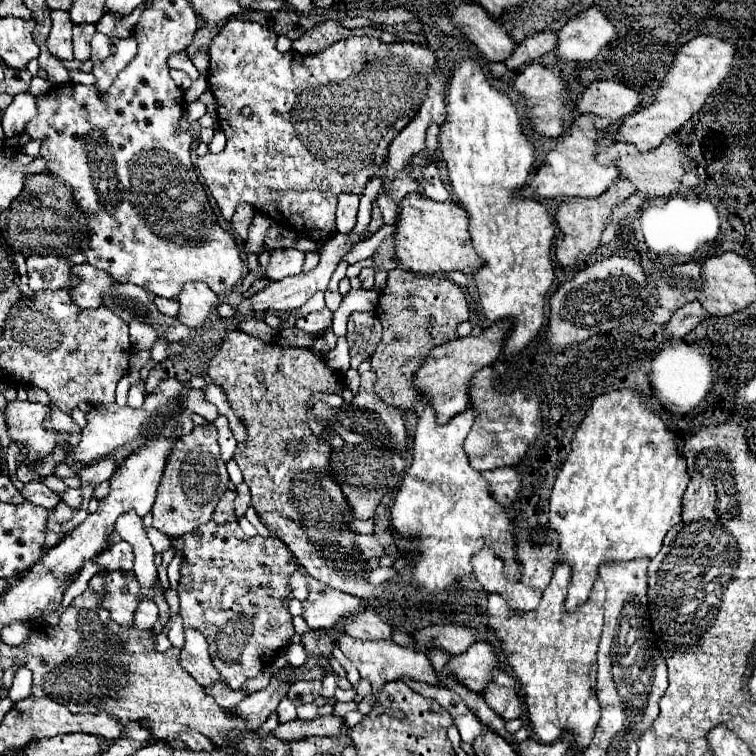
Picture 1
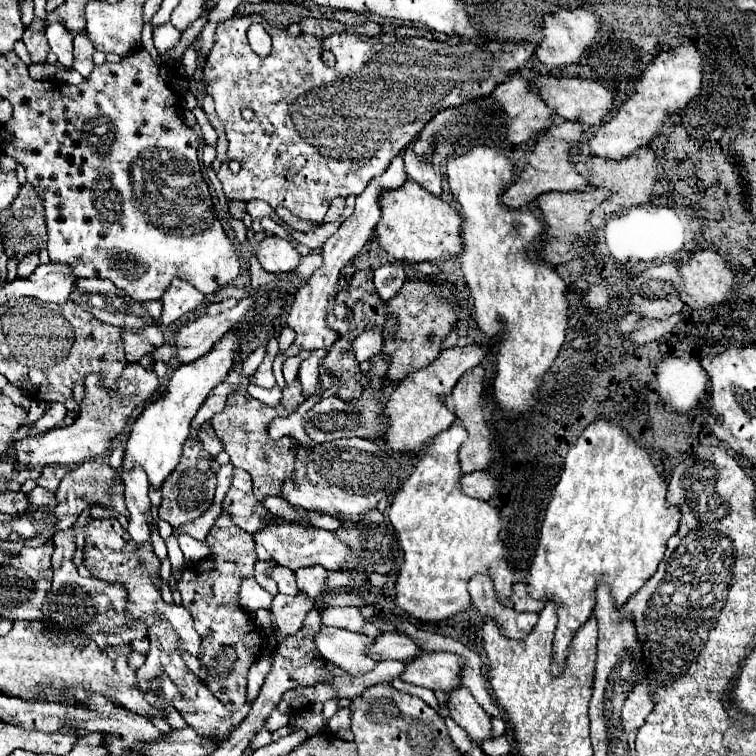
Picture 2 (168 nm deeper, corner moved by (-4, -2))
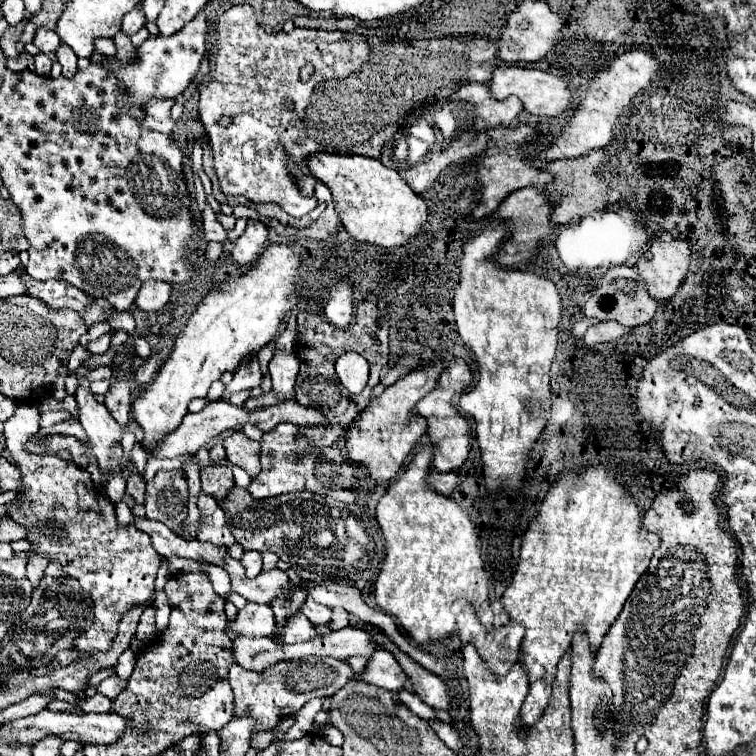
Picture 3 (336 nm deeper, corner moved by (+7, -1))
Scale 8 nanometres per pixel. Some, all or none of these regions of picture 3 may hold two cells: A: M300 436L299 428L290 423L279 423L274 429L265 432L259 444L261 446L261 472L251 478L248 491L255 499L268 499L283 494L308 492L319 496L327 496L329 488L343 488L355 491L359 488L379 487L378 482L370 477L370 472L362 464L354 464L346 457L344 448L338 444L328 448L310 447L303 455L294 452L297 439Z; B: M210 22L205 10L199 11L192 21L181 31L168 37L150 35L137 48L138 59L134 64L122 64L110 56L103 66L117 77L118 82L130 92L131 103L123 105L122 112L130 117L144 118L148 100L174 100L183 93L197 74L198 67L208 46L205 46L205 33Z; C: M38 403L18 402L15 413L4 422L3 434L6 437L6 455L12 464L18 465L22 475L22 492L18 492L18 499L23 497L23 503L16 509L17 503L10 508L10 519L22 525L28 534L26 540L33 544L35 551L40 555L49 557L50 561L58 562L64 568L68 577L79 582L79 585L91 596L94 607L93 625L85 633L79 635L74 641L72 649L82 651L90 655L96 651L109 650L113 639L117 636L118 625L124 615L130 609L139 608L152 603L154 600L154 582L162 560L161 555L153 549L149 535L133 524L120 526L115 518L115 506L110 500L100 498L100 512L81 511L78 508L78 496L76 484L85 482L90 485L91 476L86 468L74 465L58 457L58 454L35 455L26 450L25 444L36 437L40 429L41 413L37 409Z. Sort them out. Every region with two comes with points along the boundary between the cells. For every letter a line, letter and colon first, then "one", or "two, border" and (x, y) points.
A: one
B: one
C: one

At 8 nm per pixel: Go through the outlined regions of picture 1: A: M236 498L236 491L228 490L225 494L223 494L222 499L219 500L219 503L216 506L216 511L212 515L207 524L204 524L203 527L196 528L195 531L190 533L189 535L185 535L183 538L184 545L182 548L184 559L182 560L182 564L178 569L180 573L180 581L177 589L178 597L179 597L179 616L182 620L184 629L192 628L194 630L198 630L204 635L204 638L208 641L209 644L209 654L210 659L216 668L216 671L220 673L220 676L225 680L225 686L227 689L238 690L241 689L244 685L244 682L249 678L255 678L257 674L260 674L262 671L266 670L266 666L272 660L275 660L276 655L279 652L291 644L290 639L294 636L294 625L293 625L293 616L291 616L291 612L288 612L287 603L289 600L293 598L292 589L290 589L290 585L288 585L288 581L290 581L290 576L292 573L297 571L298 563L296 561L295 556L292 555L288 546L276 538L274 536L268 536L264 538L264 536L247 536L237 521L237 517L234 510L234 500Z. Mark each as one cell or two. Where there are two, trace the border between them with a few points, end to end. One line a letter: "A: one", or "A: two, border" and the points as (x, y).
A: one

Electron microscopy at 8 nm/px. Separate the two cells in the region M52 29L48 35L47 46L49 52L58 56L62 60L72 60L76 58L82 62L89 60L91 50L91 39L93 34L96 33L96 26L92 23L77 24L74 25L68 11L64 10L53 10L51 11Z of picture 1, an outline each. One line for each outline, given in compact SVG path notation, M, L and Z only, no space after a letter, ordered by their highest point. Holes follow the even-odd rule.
M51 11L51 20L52 29L47 40L49 52L62 60L72 60L74 58L72 38L75 25L70 20L68 11Z
M92 23L77 24L73 27L73 53L74 58L86 62L89 60L91 50L91 39L96 33L96 26Z

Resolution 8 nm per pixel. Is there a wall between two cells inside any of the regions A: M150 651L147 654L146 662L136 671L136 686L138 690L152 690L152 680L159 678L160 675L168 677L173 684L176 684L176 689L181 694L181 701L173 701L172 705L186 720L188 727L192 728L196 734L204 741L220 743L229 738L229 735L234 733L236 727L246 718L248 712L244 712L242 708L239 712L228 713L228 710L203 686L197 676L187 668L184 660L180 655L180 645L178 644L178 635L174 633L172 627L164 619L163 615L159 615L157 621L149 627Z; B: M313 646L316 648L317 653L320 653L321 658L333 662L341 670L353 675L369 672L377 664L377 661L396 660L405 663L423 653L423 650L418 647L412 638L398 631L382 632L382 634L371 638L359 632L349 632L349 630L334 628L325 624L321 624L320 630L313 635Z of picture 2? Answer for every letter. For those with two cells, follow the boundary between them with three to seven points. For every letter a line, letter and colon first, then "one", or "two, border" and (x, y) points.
A: one
B: two, border (373, 638), (364, 651), (376, 661)

